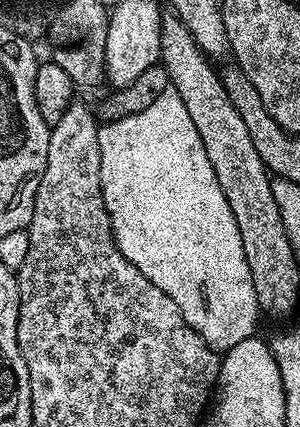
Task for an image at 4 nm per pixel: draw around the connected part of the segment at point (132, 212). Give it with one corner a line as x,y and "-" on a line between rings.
167,91
152,103
152,107
144,107
144,111
136,111
136,115
128,115
124,119
105,122
99,128
98,142
102,152
102,194
106,210
112,223
112,231
124,259
132,263
160,291
164,291
180,307
188,327
192,327
216,351
225,351
236,347
244,339
255,336
260,318
256,287
252,283
252,271
248,271
248,259
244,259
244,243
240,243
240,227
236,227
236,219
232,219
232,207
228,207
228,199
224,199
224,191
220,191
220,183
216,183
216,171
212,171
212,163
208,163
208,155
204,152
204,143
200,143
200,134
188,115
188,107
184,107
184,99
173,91

